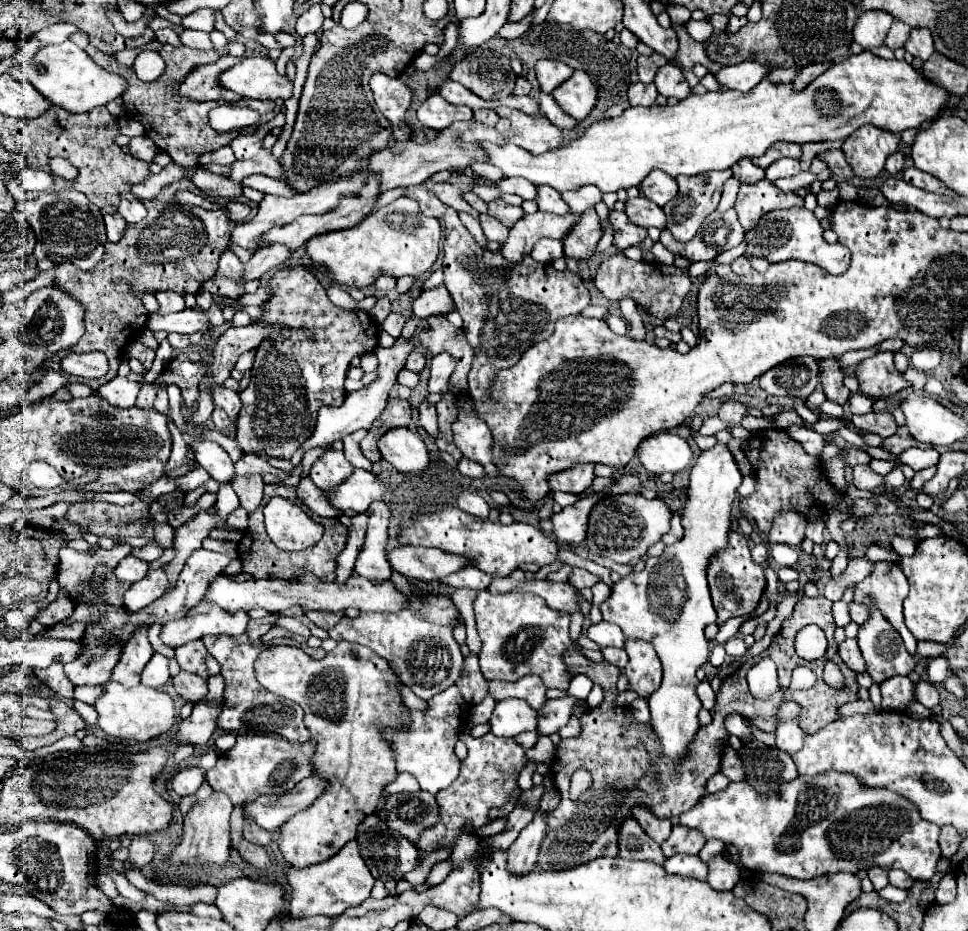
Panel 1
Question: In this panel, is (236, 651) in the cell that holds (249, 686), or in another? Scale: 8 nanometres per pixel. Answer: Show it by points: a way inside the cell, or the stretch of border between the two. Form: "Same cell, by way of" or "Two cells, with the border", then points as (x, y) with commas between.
Same cell, by way of (244, 669)

